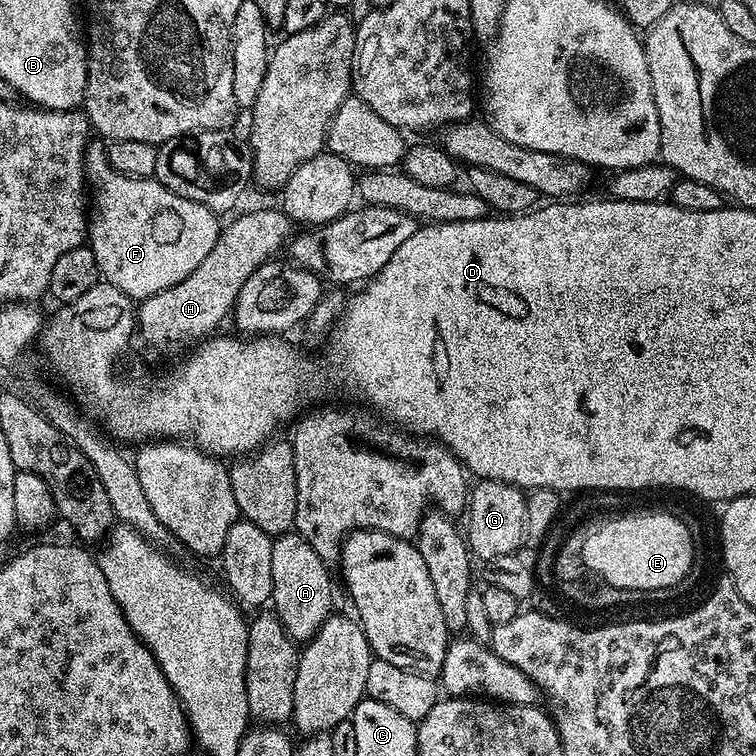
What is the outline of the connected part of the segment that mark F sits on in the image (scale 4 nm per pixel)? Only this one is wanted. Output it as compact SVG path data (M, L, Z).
M89 143L84 150L84 174L90 189L90 219L86 240L98 262L101 277L132 297L133 301L139 302L194 274L194 270L198 270L198 265L202 263L202 258L206 258L206 254L214 250L214 242L218 242L222 224L221 221L216 221L219 220L217 213L198 202L166 190L166 186L162 186L154 178L115 172L108 161L105 145L100 144Z

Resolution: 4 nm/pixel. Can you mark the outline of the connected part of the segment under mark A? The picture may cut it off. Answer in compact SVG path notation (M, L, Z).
M285 534L273 539L272 563L274 590L270 604L274 614L282 622L292 640L307 642L327 622L333 611L332 580L328 577L329 565L325 564L322 558L318 558L318 554L314 554L314 550L302 537L295 534Z

